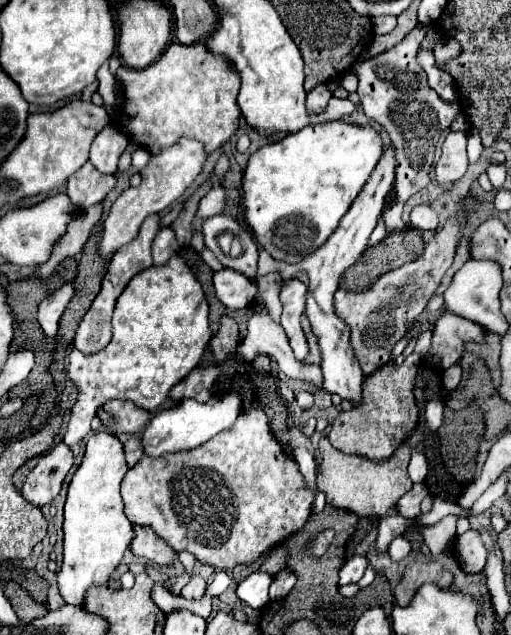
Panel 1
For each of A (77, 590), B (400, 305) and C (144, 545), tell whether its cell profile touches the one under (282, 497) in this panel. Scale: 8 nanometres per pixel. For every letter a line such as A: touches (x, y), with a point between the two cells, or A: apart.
A: touches (124, 501)
B: apart
C: touches (158, 535)

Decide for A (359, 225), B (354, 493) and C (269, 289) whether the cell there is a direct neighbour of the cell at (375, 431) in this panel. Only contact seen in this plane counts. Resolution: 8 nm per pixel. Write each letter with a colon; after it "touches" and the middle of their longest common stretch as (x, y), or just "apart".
A: touches (361, 392)
B: touches (361, 454)
C: apart

